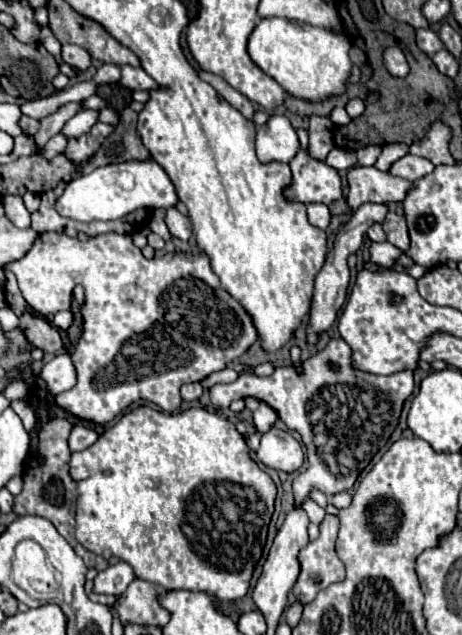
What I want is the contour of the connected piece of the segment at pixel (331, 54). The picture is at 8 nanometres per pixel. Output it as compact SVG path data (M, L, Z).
M262 18L248 38L252 62L288 94L304 100L326 100L332 94L344 92L344 82L352 70L348 50L350 42L346 36L286 18Z

